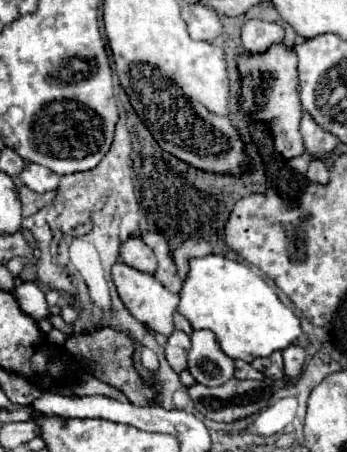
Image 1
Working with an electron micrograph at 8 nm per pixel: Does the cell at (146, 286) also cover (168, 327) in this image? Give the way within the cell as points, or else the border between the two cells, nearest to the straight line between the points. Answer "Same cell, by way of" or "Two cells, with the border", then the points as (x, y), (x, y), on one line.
Same cell, by way of (156, 306)

